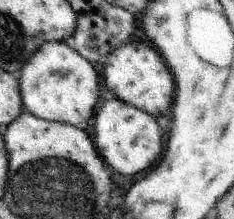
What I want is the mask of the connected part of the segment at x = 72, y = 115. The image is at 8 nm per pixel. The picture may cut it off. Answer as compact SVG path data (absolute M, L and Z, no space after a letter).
M65 42L43 44L24 63L17 77L25 112L47 121L79 126L81 129L95 116L94 108L99 99L98 72L91 62L82 58Z

